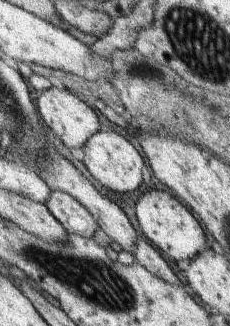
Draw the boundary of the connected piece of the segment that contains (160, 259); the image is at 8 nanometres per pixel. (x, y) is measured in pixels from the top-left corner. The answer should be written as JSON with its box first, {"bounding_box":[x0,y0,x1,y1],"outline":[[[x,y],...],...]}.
{"bounding_box":[132,237,182,284],"outline":[[[137,237],[132,254],[135,257],[134,261],[142,264],[142,267],[152,272],[156,277],[171,284],[182,284],[174,271],[168,266],[166,257],[158,253],[152,245],[149,245],[144,237]]]}

